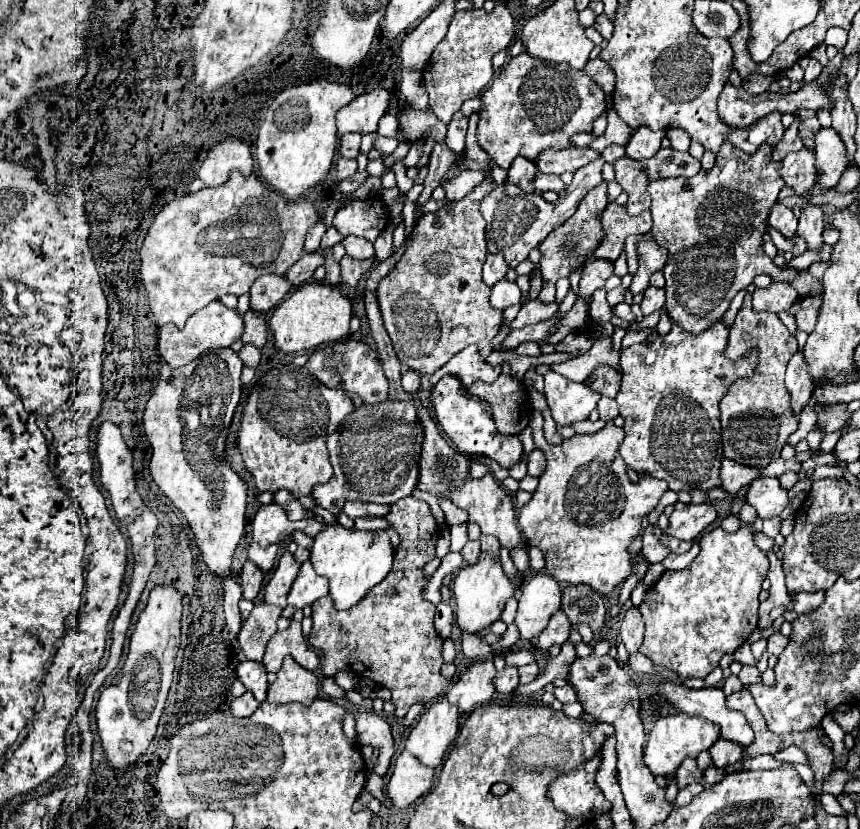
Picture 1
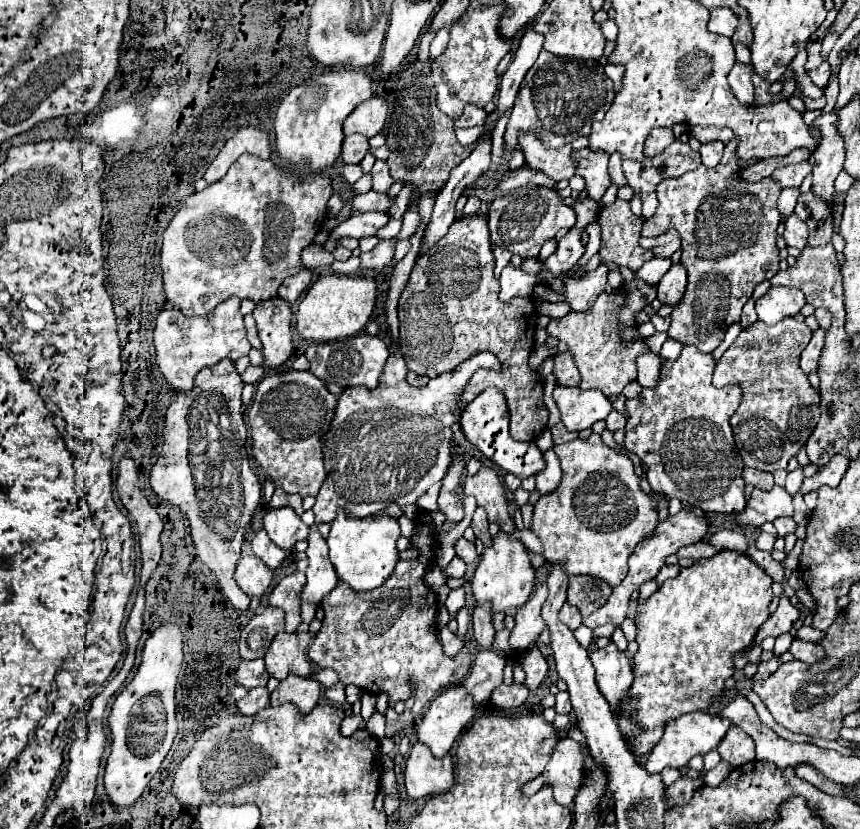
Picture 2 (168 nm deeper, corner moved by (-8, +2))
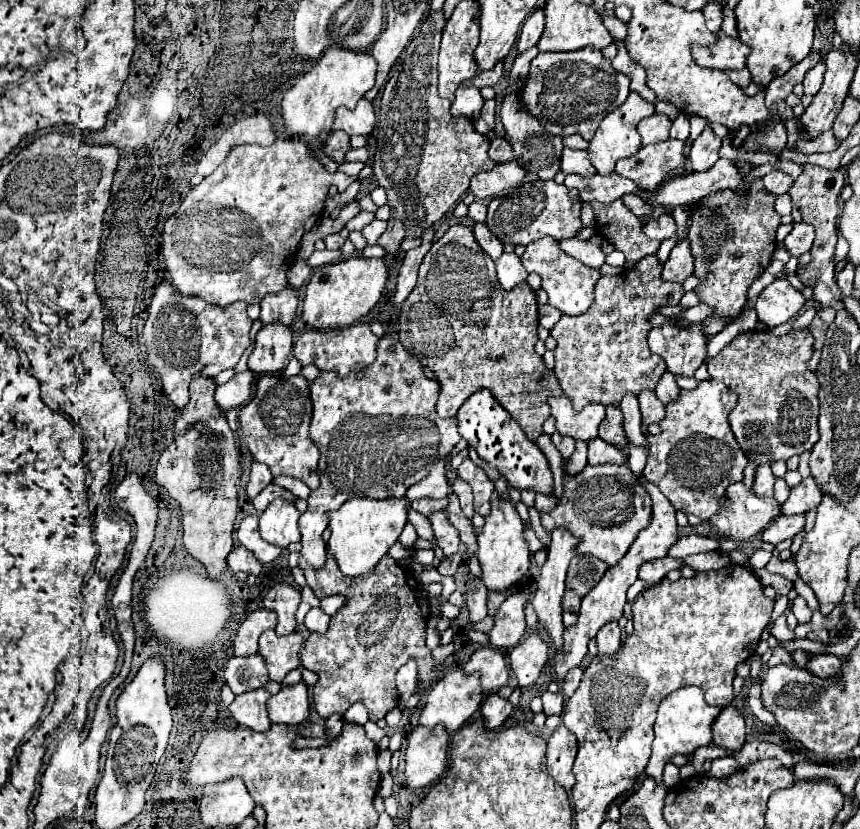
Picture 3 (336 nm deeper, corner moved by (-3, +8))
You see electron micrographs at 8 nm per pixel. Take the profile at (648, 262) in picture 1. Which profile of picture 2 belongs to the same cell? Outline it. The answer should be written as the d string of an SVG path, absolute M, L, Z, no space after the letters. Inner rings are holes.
M669 230L657 238L641 238L641 246L651 250L655 256L669 258L673 252L677 252L681 248L681 238L677 236L677 232Z

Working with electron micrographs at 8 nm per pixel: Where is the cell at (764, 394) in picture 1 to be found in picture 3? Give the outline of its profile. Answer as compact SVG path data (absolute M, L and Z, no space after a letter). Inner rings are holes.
M808 328L790 330L784 336L774 336L770 332L742 332L738 334L726 348L718 352L718 356L708 360L708 374L714 380L724 382L732 392L738 394L738 406L732 410L730 426L732 432L750 462L756 464L772 464L778 460L788 460L792 456L800 456L808 452L818 438L818 382L816 374L806 368L806 360L812 356L812 334Z

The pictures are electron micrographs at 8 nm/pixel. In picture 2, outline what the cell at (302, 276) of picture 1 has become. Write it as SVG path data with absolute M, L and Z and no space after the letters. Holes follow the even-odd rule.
M303 268L299 274L285 278L285 282L281 284L277 296L283 298L283 300L287 300L289 304L293 304L309 288L311 280L313 280L313 272L309 272L309 270Z

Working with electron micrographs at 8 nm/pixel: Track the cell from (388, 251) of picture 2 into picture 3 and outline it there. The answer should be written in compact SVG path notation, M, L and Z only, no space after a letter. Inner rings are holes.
M442 10L424 14L416 34L412 36L412 42L406 46L404 54L400 54L398 62L392 66L388 74L390 78L382 88L378 122L372 132L376 138L372 166L374 166L374 178L386 190L388 204L392 208L388 228L378 238L378 246L382 246L388 254L396 252L404 238L418 238L428 226L434 226L448 212L448 208L452 208L456 202L462 200L462 196L468 192L468 186L476 198L488 198L488 196L498 196L500 192L516 186L526 176L526 170L518 166L514 160L506 164L496 164L494 160L490 160L488 156L490 140L474 130L472 120L464 116L454 118L450 114L450 102L438 96L436 62L438 62L438 48L440 48L444 24L446 20L442 18Z

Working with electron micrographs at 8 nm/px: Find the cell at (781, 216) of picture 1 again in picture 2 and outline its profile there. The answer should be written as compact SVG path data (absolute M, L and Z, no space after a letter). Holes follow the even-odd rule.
M795 214L785 220L785 234L783 236L785 236L787 246L795 246L795 248L803 250L807 244L807 238L809 238L807 234L809 234L807 224L803 220L799 220Z

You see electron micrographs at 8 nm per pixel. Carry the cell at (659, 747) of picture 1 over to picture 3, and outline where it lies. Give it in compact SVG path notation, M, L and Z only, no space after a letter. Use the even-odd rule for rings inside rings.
M696 686L680 688L668 694L660 704L658 716L654 722L654 744L652 744L650 762L646 766L646 774L656 780L662 780L662 768L674 754L690 756L694 754L696 748L708 746L712 742L712 724L716 722L718 714L720 714L720 708L706 704L702 690Z

